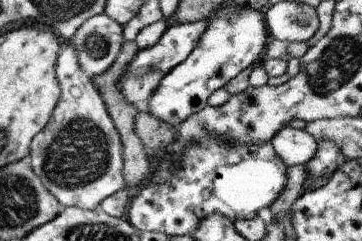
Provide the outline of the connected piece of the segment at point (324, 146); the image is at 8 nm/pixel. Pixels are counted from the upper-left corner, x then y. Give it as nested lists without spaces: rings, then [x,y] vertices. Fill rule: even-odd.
[[[318,139],[314,156],[304,165],[307,170],[303,187],[313,191],[324,186],[333,174],[345,163],[345,154],[332,139]]]

